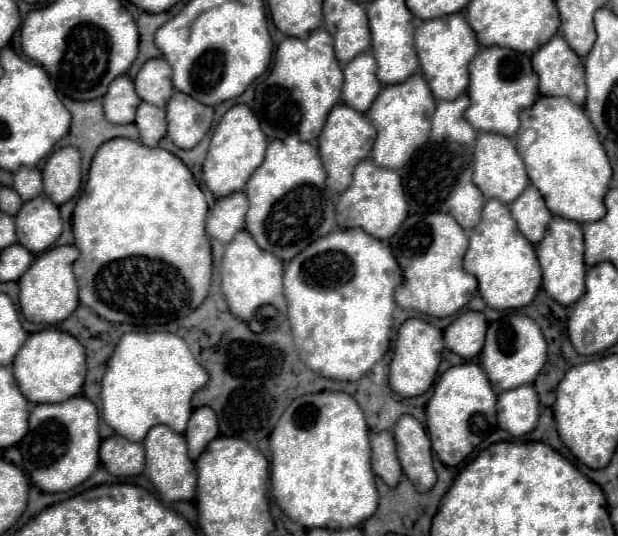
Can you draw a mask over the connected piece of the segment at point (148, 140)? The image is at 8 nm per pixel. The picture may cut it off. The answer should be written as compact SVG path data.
M141 103L137 109L135 125L141 135L141 143L147 147L157 147L159 139L167 133L167 119L165 109L153 107L151 103Z

